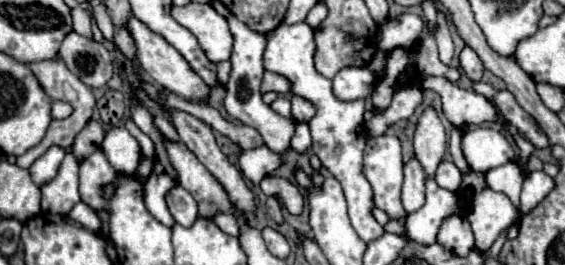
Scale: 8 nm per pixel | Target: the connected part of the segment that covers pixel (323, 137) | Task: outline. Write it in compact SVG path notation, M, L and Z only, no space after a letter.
M282 22L266 38L268 46L264 52L264 68L292 80L292 94L298 94L316 106L316 116L308 122L312 132L312 152L322 160L324 168L328 168L328 172L342 184L354 230L364 242L380 238L384 234L384 226L380 226L372 216L372 186L362 174L362 150L366 146L362 114L366 110L366 102L344 102L332 94L330 80L318 74L314 68L314 30L306 22L298 22L292 26Z

